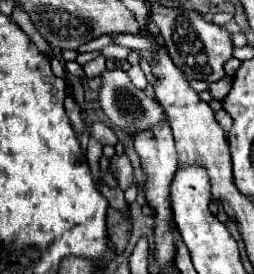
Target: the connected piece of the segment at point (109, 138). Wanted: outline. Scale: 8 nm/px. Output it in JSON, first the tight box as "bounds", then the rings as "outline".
{"bounds":[91,123,117,145],"outline":[[[93,123],[91,125],[91,137],[97,139],[101,145],[115,145],[117,143],[115,133],[107,125],[103,125],[103,123]]]}

